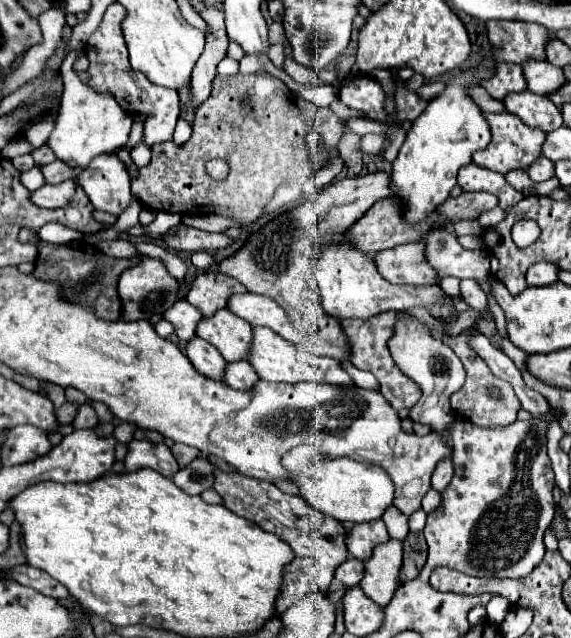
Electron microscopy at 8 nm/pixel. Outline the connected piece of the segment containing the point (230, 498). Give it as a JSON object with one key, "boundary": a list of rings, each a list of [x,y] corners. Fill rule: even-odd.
{"boundary":[[[214,465],[214,489],[224,499],[224,507],[228,507],[232,513],[240,517],[256,521],[258,527],[262,527],[268,533],[276,533],[284,543],[288,543],[294,549],[296,559],[284,567],[282,591],[276,599],[276,615],[282,615],[304,595],[310,595],[314,591],[326,595],[330,591],[330,581],[334,577],[336,565],[340,565],[348,557],[344,545],[346,529],[334,517],[312,509],[310,503],[306,503],[298,495],[282,493],[272,483],[258,481],[240,473],[228,473],[216,465]],[[304,563],[306,563],[306,571],[304,571]]]}

